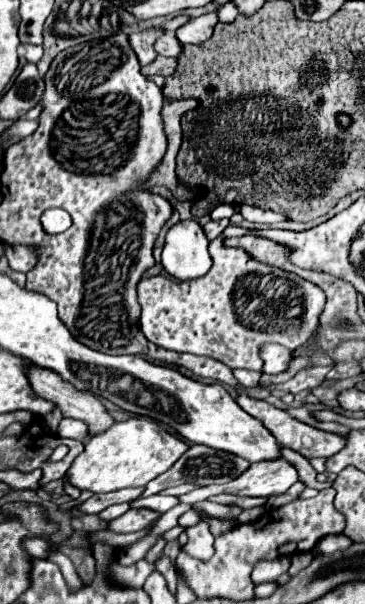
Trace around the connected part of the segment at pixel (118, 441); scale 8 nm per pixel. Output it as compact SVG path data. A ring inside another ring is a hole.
M131 416L129 420L115 422L101 434L95 434L85 450L75 458L73 466L65 474L73 486L91 492L113 492L129 486L145 486L149 480L169 470L183 454L189 450L189 444L167 430L157 422L141 416Z

